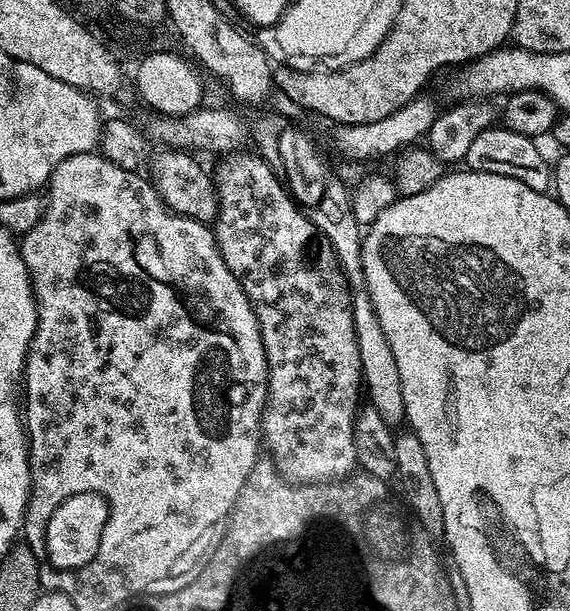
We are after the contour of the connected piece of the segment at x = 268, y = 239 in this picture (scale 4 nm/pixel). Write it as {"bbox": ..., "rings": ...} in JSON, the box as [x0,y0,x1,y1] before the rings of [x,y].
{"bbox":[212,152,363,484],"rings":[[[232,152],[224,155],[217,166],[217,171],[212,171],[213,186],[217,189],[217,216],[215,219],[215,233],[217,235],[217,247],[231,272],[239,280],[247,300],[253,305],[253,311],[257,317],[257,323],[261,329],[263,348],[267,356],[267,368],[269,369],[269,384],[265,387],[265,410],[261,414],[261,437],[264,449],[268,457],[272,458],[278,470],[291,482],[304,484],[307,482],[332,482],[340,480],[354,473],[357,466],[355,456],[355,416],[359,409],[359,403],[363,398],[363,383],[361,380],[361,365],[359,364],[359,344],[355,340],[355,324],[353,313],[349,307],[349,283],[345,281],[344,274],[338,269],[337,259],[328,244],[321,244],[316,250],[313,247],[313,238],[318,237],[317,227],[309,218],[308,213],[300,210],[291,199],[285,195],[286,187],[279,177],[278,171],[264,157],[258,153],[245,154],[246,152]]]}

